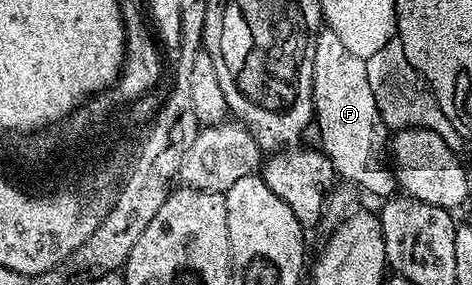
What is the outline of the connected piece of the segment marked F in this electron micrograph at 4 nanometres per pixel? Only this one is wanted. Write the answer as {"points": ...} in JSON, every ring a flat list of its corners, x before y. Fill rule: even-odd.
{"points":[[327,26,319,31,316,42,312,62,312,98,313,123,316,128,318,124,317,143,332,162,335,173,346,179,343,181,353,182,363,193,371,192,381,198,395,195,396,181,388,163,388,129,384,118,380,118,380,110,376,110,366,62,353,55]]}

